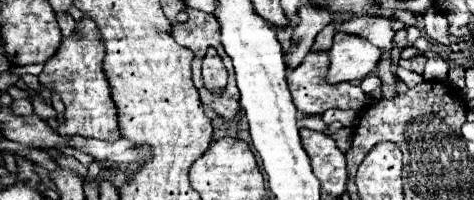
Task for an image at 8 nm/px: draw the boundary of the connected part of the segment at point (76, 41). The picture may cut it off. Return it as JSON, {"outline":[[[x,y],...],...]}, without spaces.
{"outline":[[[83,16],[77,20],[77,26],[69,38],[63,40],[61,48],[53,58],[45,62],[43,72],[39,74],[39,82],[61,96],[65,104],[65,124],[57,128],[61,136],[91,136],[99,140],[119,140],[119,122],[117,122],[117,104],[111,96],[111,86],[103,72],[103,58],[105,58],[105,40],[101,40],[97,32],[97,24]]]}

